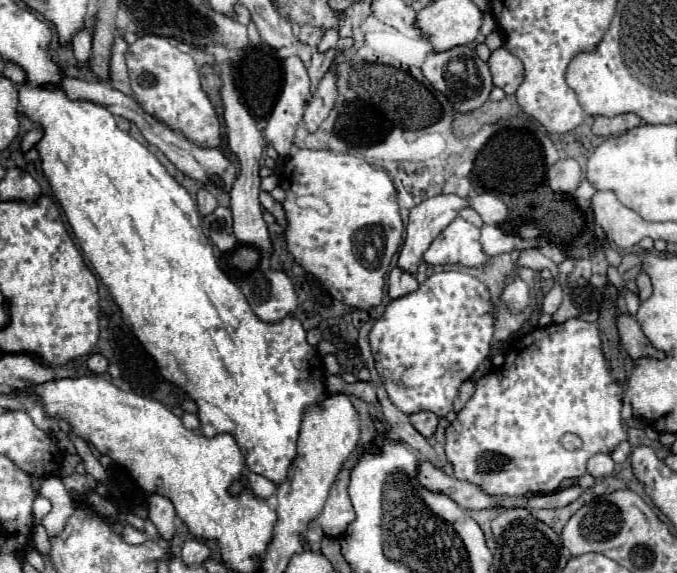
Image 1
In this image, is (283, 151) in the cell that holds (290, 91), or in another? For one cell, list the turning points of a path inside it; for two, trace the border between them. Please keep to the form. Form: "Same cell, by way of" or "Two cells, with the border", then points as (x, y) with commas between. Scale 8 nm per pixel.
Same cell, by way of (278, 113)

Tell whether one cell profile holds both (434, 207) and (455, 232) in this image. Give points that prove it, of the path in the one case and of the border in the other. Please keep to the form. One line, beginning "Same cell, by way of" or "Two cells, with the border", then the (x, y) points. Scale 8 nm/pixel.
Two cells, with the border (422, 261), (423, 254), (431, 246), (433, 240), (457, 218)

